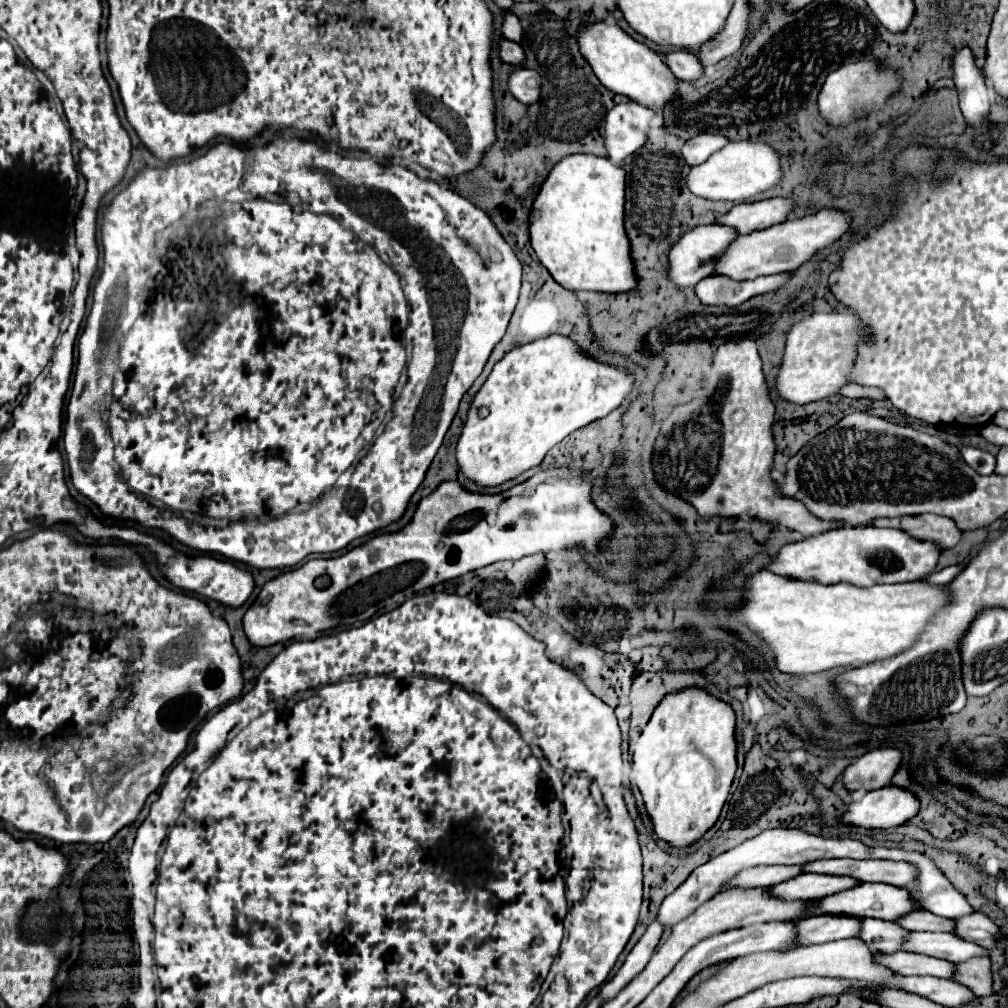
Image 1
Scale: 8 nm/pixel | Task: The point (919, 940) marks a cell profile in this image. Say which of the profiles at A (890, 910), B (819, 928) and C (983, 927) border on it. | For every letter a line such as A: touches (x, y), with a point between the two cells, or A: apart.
A: apart
B: apart
C: touches (969, 941)

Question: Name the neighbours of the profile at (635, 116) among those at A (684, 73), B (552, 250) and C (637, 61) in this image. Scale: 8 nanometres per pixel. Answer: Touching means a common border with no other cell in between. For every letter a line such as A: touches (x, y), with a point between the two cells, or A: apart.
A: apart
B: touches (612, 162)
C: touches (641, 105)

